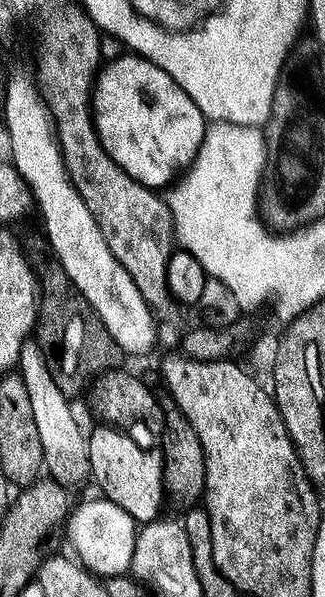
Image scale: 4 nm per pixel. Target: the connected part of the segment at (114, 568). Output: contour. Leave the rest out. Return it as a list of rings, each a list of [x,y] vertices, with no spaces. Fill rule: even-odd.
[[[104,498],[96,499],[78,503],[70,511],[65,531],[75,545],[74,555],[86,569],[101,578],[122,577],[131,568],[138,527],[123,508]]]

